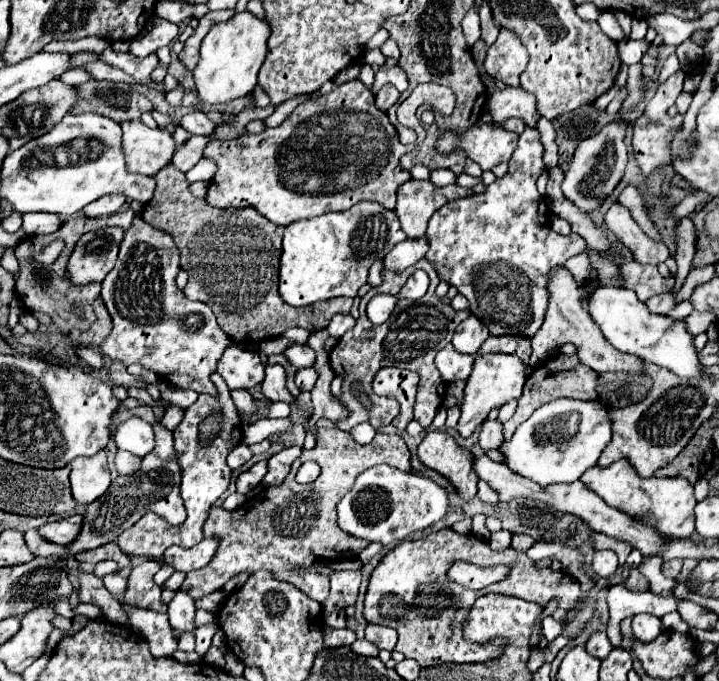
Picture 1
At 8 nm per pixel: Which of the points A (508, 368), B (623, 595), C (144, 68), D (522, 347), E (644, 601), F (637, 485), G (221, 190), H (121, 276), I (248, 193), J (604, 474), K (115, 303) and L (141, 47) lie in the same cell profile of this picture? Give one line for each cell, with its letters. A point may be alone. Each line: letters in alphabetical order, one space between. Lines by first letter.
A
B E
C
D
F J
G I
H K
L

